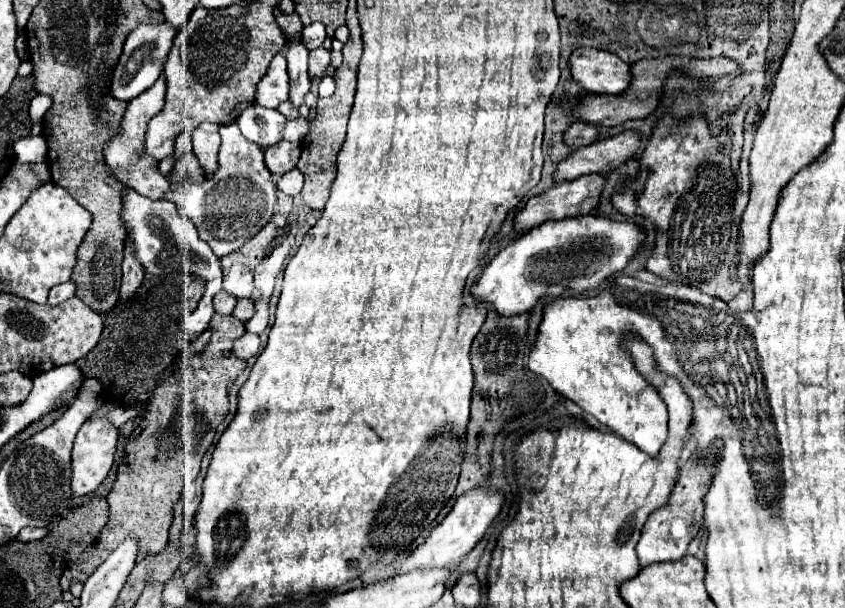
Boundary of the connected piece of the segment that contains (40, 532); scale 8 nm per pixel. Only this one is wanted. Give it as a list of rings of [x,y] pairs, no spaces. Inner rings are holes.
[[[24,527],[18,535],[18,541],[30,541],[30,539],[42,539],[46,537],[48,527]]]

